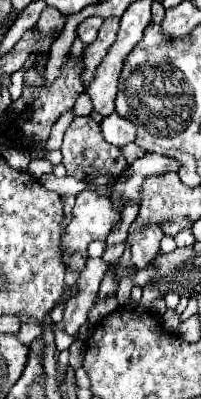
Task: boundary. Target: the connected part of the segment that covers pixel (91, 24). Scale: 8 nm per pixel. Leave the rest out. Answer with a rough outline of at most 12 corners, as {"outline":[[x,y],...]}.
{"outline":[[88,17],[76,27],[84,45],[96,39],[102,17]]}

